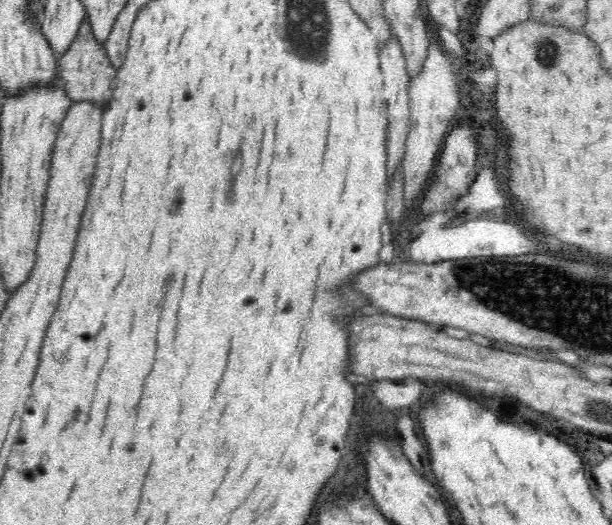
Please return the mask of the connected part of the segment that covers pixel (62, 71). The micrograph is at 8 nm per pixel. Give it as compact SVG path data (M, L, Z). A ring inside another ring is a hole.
M85 16L83 24L80 24L75 40L72 40L69 50L59 57L58 76L63 81L64 89L69 100L88 100L94 102L103 110L112 100L114 88L117 88L117 71L110 64L104 45L95 40L89 17Z

